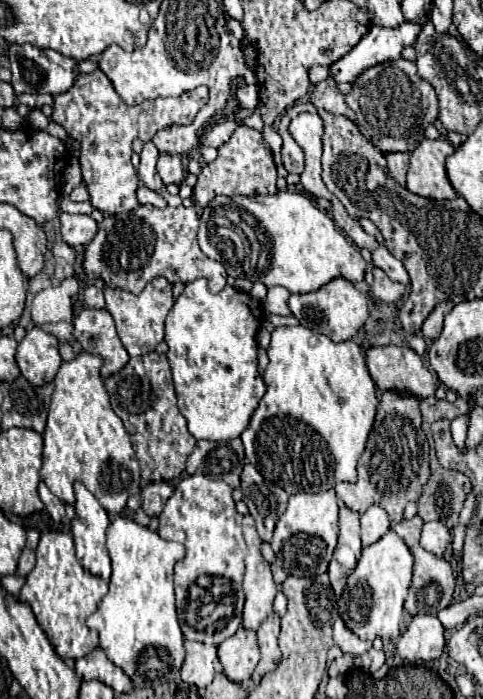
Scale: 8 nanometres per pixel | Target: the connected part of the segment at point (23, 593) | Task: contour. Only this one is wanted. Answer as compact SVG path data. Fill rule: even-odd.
M50 531L42 534L38 542L36 566L26 576L26 584L22 586L18 598L32 606L40 628L50 638L58 656L64 660L78 660L100 646L98 632L86 626L86 618L98 608L98 602L104 598L108 589L106 580L90 574L76 560L71 533Z

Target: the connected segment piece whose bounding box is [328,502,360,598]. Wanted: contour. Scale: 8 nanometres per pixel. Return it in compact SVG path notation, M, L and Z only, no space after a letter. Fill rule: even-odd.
M338 502L338 506L340 506L340 522L338 522L340 536L328 566L330 584L334 588L336 598L342 596L346 580L354 572L356 562L360 558L360 514L350 510L344 502Z

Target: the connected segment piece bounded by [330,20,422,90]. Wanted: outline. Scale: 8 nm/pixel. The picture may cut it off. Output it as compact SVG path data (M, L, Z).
M402 22L398 28L382 28L382 26L372 26L366 34L366 38L362 38L362 42L358 42L358 46L354 46L354 50L350 50L350 54L346 54L346 58L340 58L338 62L334 62L334 66L330 66L330 74L332 78L338 82L340 90L350 90L350 82L366 68L386 62L386 60L398 60L402 56L402 50L406 46L414 46L418 34L420 34L420 26L418 22Z

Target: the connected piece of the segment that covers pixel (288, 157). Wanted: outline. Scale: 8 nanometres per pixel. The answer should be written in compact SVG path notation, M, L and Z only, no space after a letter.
M298 104L294 108L290 108L284 116L282 116L282 122L278 126L278 132L284 140L284 146L282 146L282 162L284 162L284 167L288 173L294 173L300 175L303 172L304 166L304 152L302 148L292 140L292 136L288 134L288 124L292 120L292 116L296 114L296 110L308 110L308 112L314 112L314 106L308 104Z

